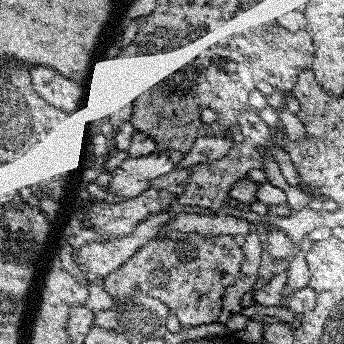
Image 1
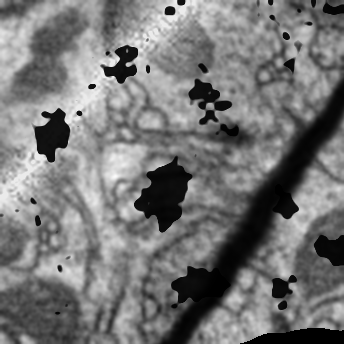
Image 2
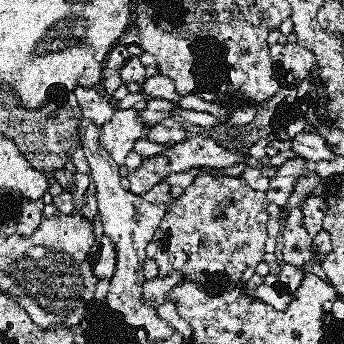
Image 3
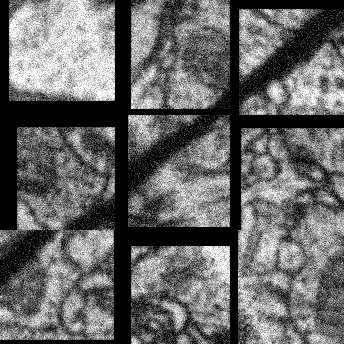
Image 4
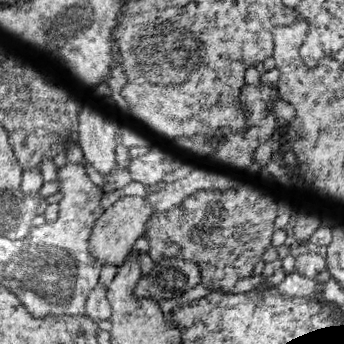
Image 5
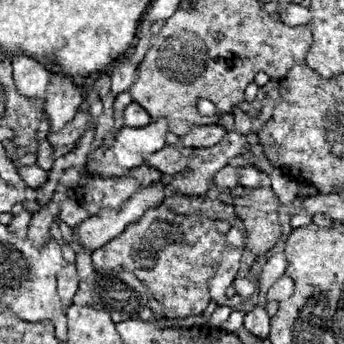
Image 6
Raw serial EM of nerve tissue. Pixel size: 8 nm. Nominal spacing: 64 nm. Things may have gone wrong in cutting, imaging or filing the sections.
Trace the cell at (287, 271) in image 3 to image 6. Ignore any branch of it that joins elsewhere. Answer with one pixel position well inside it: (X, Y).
(257, 321)

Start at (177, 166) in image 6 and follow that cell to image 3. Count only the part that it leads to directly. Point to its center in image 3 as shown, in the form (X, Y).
(169, 132)

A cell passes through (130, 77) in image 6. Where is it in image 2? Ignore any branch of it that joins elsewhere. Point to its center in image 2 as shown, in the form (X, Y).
(122, 98)

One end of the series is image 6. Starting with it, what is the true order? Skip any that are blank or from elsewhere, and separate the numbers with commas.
6, 1, 4, 5, 2, 3

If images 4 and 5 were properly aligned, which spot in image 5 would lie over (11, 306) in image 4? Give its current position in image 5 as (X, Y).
(44, 292)

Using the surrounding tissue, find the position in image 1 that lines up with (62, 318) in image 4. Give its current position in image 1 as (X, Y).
(61, 340)

